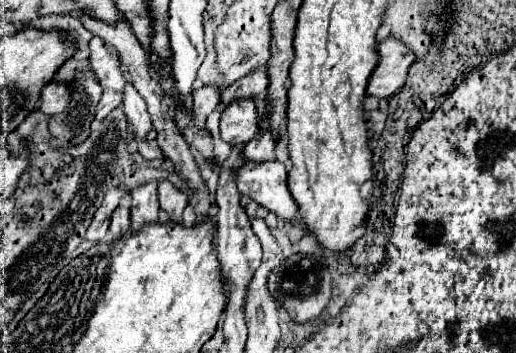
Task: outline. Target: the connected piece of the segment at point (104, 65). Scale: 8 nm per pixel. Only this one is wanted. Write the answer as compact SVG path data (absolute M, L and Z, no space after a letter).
M94 37L90 41L90 67L102 87L112 87L122 91L126 85L126 77L122 75L120 61L116 55L112 55L100 37Z

